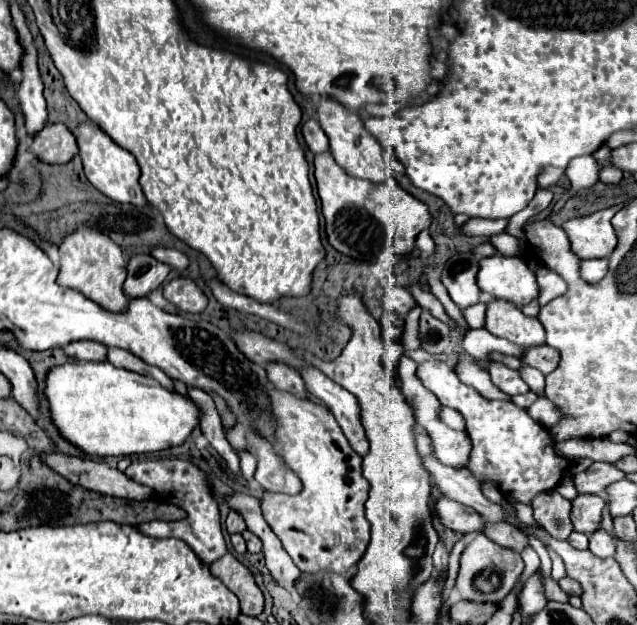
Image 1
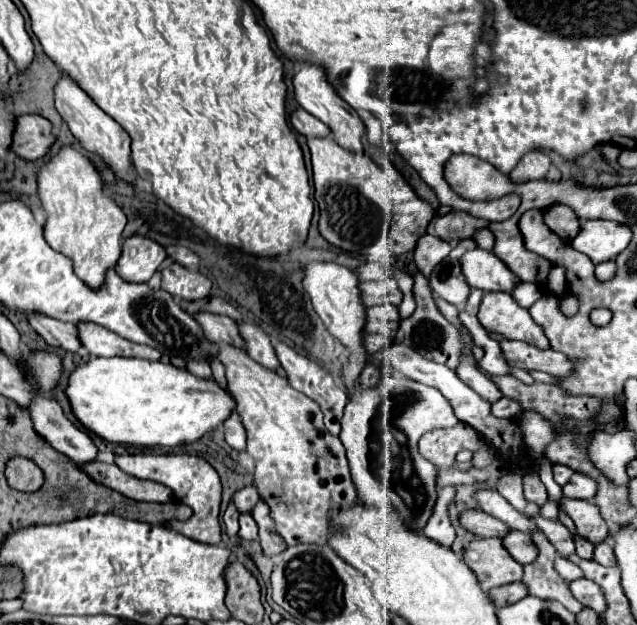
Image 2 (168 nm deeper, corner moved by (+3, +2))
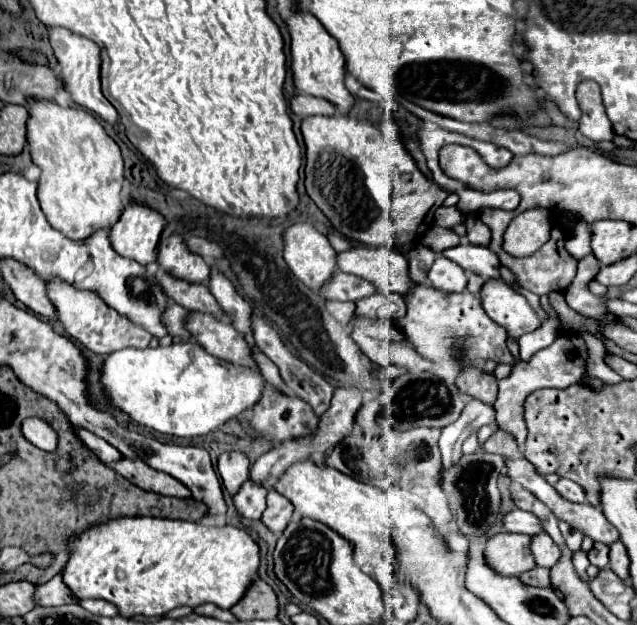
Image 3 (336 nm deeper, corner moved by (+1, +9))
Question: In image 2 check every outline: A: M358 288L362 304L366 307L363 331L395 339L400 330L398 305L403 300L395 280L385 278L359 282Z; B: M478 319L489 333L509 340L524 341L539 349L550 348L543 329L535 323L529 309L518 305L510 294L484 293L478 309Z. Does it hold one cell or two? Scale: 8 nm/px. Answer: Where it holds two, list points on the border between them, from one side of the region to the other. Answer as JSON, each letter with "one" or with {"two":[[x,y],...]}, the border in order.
{"A":{"two":[[397,306],[384,303],[366,308]]},"B":"one"}

